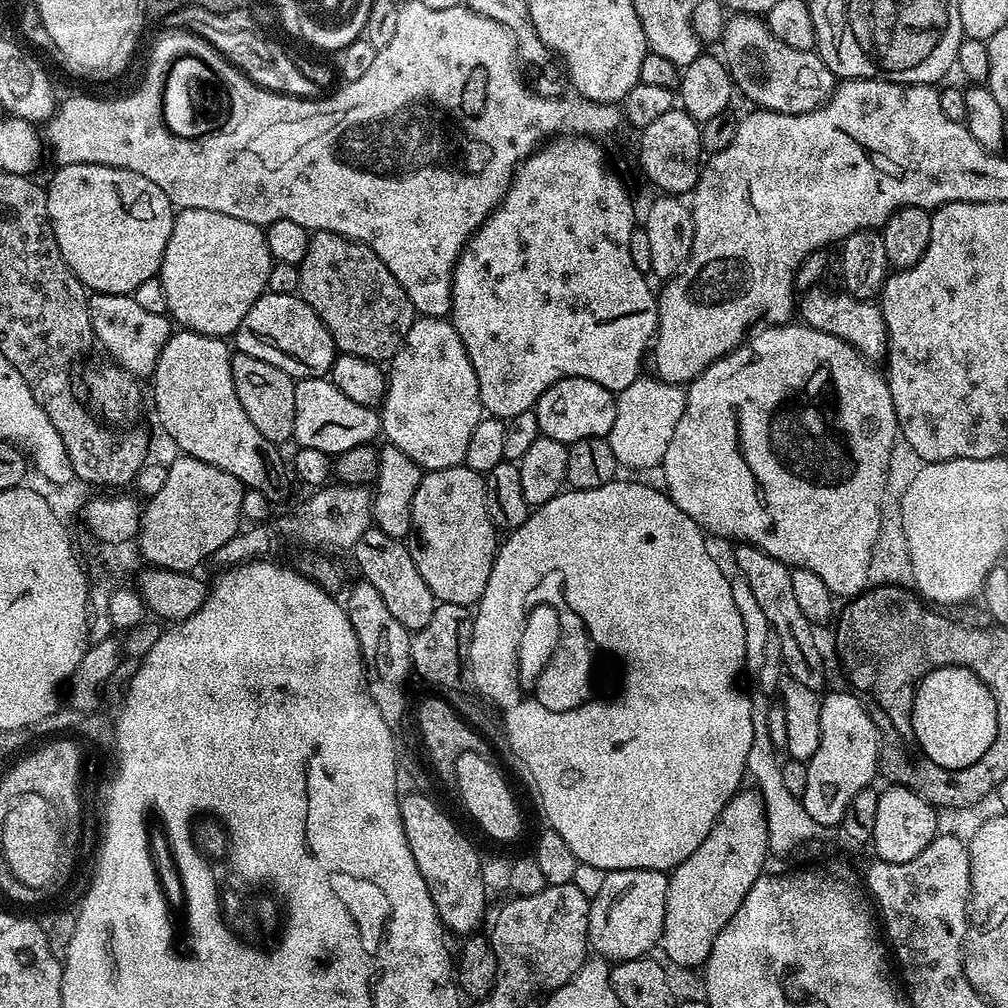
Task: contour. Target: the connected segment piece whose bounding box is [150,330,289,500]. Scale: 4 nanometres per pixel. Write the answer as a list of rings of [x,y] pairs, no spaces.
[[[187,330],[173,331],[166,346],[162,346],[162,354],[150,377],[156,416],[160,419],[165,434],[180,447],[179,451],[183,455],[198,458],[210,466],[218,466],[218,470],[226,470],[226,474],[238,478],[245,489],[252,491],[253,488],[268,500],[284,500],[288,496],[289,473],[286,471],[286,460],[280,457],[281,449],[270,438],[266,438],[266,434],[261,434],[258,426],[250,422],[246,410],[242,410],[242,402],[238,402],[232,381],[233,355],[227,339]]]

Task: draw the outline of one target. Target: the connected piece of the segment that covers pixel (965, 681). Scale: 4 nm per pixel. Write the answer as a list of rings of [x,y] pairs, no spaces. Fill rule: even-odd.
[[[951,664],[945,668],[936,668],[924,675],[923,680],[916,685],[916,697],[912,703],[915,743],[920,743],[920,752],[938,766],[948,769],[968,767],[971,763],[978,762],[994,740],[997,725],[995,714],[995,700],[991,690],[967,666]]]

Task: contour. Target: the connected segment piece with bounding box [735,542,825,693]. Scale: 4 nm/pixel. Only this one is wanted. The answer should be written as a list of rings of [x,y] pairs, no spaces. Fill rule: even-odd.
[[[743,542],[737,543],[736,548],[736,564],[740,567],[743,583],[750,586],[750,590],[757,600],[762,614],[766,614],[771,631],[778,638],[780,649],[782,650],[782,668],[791,679],[802,682],[802,686],[810,686],[810,690],[823,693],[824,688],[824,656],[820,653],[820,644],[816,641],[817,629],[806,618],[806,614],[802,614],[802,610],[798,606],[798,601],[794,598],[794,582],[792,581],[792,568],[775,560],[770,554],[766,554],[760,548],[756,548],[752,544]]]

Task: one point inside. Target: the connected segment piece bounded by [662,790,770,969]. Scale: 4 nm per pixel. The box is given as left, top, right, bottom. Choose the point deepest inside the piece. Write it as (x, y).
(703, 892)

